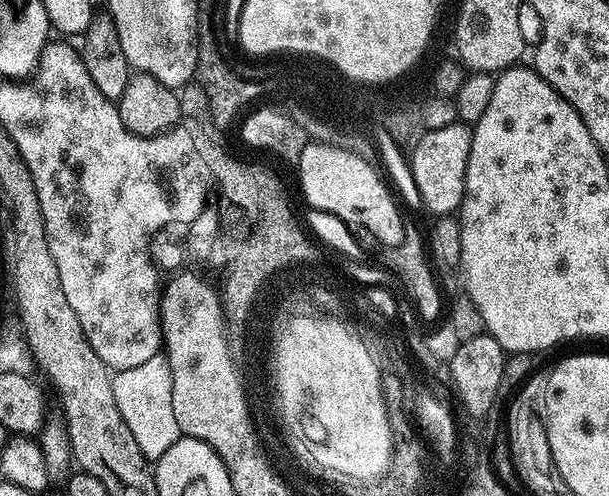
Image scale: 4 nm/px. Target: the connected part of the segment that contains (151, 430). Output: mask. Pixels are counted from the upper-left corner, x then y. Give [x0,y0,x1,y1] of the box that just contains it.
[112,352,180,460]

